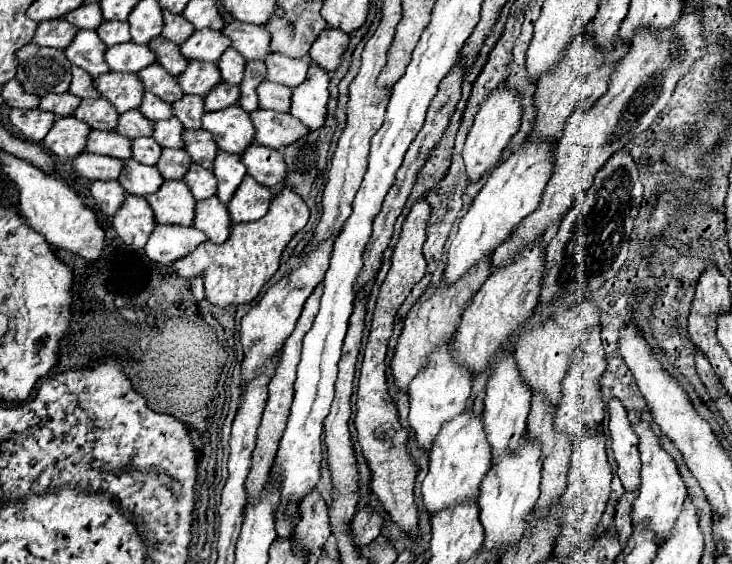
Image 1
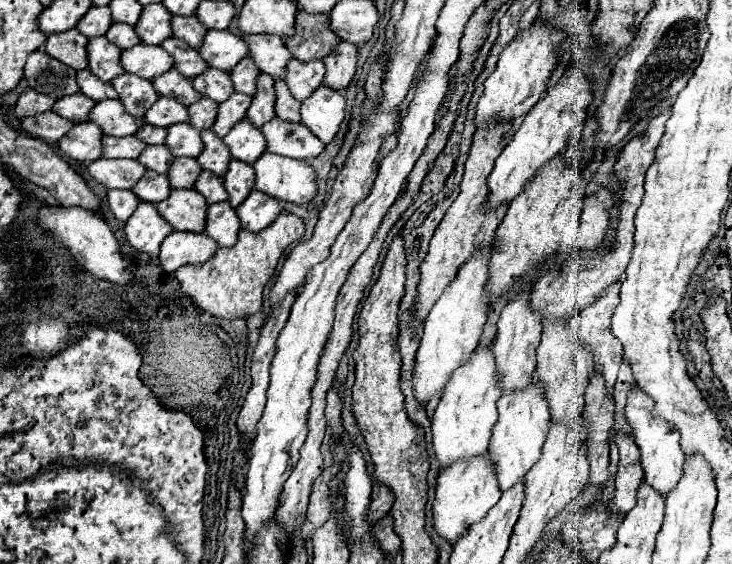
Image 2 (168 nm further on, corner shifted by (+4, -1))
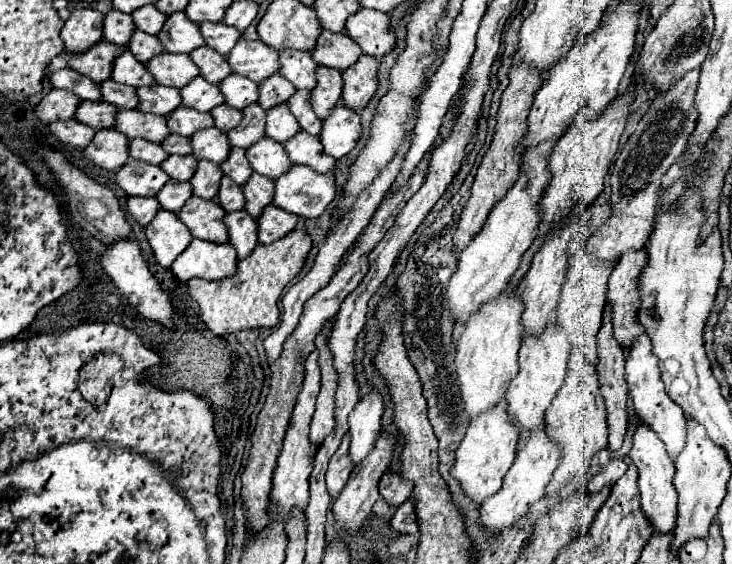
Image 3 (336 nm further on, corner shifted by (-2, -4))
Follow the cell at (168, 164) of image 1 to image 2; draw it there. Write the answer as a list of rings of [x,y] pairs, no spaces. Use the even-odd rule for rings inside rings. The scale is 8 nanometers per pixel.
[[[178,157],[172,163],[172,169],[168,171],[168,179],[172,187],[182,187],[182,189],[192,189],[194,183],[198,181],[202,173],[202,167],[198,165],[196,159],[190,157]]]

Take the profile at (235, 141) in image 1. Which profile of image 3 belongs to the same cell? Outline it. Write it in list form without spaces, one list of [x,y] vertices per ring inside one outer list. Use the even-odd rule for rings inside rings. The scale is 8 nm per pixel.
[[[262,136],[258,144],[246,148],[246,158],[254,172],[268,178],[278,178],[292,166],[292,162],[284,152],[284,146],[270,140],[268,136]]]

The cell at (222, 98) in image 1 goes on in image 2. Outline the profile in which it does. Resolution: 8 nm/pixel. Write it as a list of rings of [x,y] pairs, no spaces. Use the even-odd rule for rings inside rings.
[[[234,93],[228,101],[220,103],[218,117],[216,117],[216,123],[214,123],[212,131],[218,137],[224,137],[226,133],[230,133],[232,125],[236,125],[242,119],[246,119],[246,111],[248,111],[250,103],[252,103],[252,97],[248,97],[244,93]]]

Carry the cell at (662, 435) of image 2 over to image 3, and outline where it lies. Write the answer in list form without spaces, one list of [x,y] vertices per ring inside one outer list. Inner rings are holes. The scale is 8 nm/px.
[[[642,334],[634,342],[634,348],[626,358],[626,382],[640,422],[650,426],[650,430],[658,434],[658,438],[666,444],[666,452],[670,460],[676,460],[682,448],[686,446],[686,418],[682,414],[682,408],[678,408],[678,404],[674,404],[664,392],[664,384],[660,380],[660,370],[658,370],[658,358],[652,354],[652,344],[646,334]]]

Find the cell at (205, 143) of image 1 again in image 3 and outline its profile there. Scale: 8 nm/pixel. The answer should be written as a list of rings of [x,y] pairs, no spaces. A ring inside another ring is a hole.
[[[232,148],[230,154],[228,154],[228,160],[220,164],[220,170],[222,174],[230,176],[236,184],[244,184],[248,180],[248,176],[252,174],[252,168],[244,156],[244,150],[242,148]]]

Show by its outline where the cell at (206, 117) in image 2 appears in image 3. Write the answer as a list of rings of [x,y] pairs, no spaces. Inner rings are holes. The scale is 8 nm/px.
[[[220,104],[218,108],[212,108],[210,114],[214,118],[214,126],[222,132],[228,132],[228,130],[236,128],[236,124],[240,122],[240,110],[230,108],[228,104]]]

